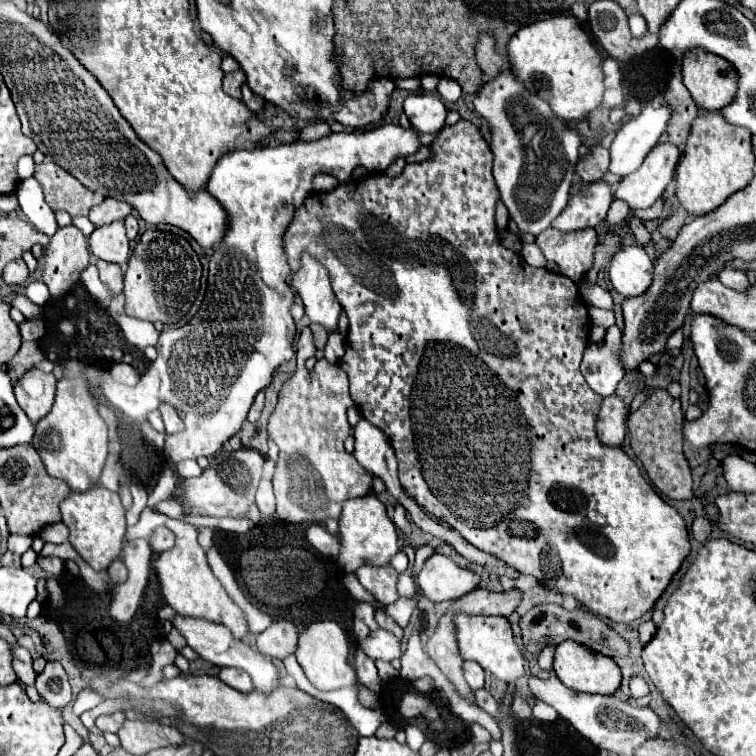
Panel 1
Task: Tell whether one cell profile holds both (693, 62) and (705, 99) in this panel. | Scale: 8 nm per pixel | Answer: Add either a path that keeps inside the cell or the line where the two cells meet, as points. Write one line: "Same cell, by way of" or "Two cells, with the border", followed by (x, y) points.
Same cell, by way of (709, 96)

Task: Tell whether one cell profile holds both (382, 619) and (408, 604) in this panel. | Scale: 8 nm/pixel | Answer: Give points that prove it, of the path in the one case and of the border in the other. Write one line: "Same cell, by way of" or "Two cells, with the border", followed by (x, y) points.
Two cells, with the border (384, 611), (386, 612), (386, 615), (388, 615), (388, 617), (391, 617), (401, 628), (403, 628)

